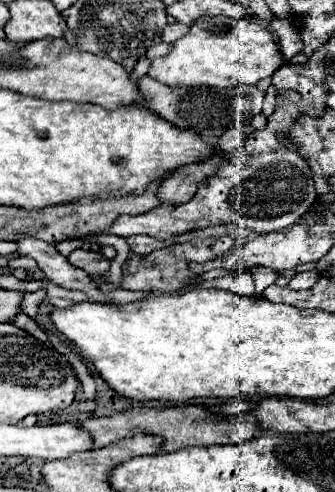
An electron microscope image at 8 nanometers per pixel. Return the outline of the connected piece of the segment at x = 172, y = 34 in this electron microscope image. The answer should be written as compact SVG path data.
M172 23L172 25L168 25L168 27L164 29L164 33L162 33L162 39L164 39L164 43L174 43L176 39L184 37L186 33L188 33L188 27L186 27L186 25Z

